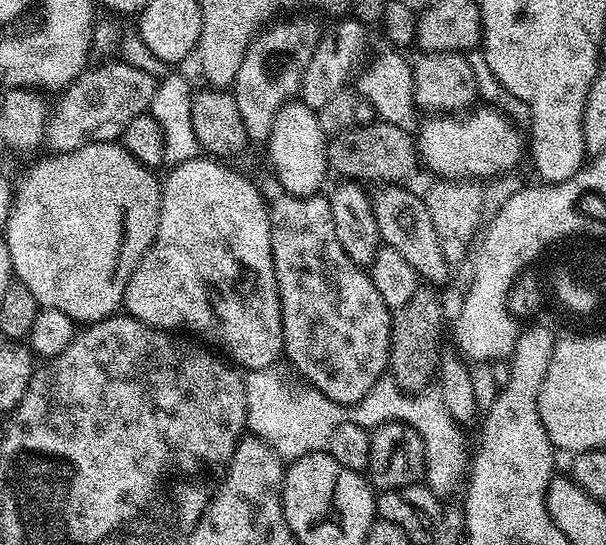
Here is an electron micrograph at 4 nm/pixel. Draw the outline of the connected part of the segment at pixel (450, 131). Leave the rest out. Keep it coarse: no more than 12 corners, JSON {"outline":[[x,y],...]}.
{"outline":[[478,105],[429,116],[419,162],[441,180],[516,171],[527,142]]}

